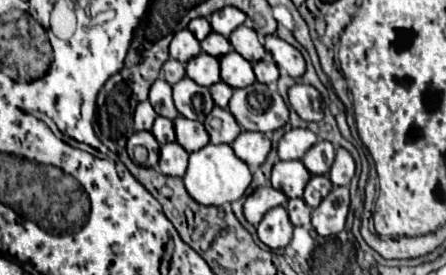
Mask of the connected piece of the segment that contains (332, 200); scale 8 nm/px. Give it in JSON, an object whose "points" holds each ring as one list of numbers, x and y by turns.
{"points":[[333,187,331,193,321,201,321,205,311,211,311,223,315,231,323,237,337,235,345,227,347,211,349,211,349,189]]}

